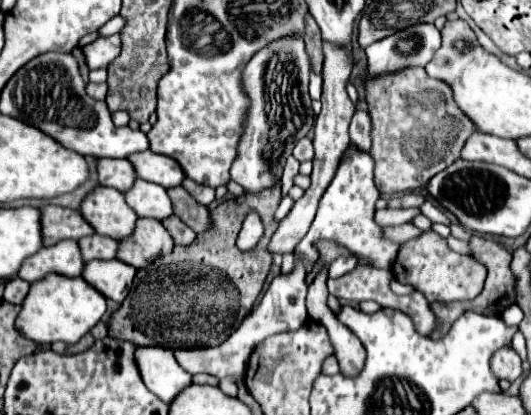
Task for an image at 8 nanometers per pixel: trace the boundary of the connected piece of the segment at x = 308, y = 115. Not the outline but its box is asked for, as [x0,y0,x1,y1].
[230,35,314,193]

